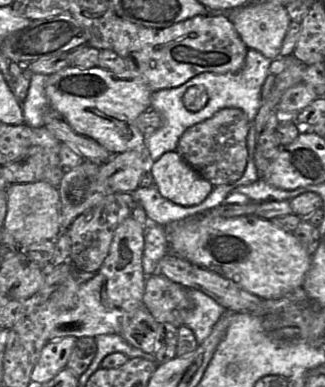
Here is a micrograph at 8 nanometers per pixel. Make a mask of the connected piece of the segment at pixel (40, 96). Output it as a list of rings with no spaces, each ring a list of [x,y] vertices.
[[[39,73],[31,76],[27,97],[22,104],[24,124],[32,128],[44,126],[46,115],[50,111],[50,103],[45,90],[48,76]]]

